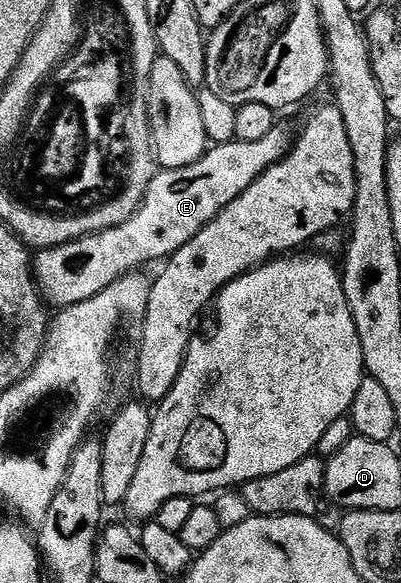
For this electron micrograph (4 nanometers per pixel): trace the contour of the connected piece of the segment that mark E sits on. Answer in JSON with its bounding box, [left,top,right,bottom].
[33,124,292,308]

